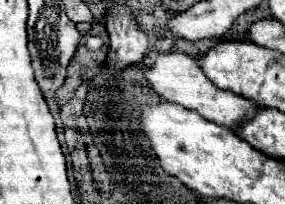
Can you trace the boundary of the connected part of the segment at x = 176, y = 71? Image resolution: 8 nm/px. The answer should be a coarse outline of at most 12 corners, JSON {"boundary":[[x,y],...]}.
{"boundary":[[159,53],[145,79],[161,99],[235,129],[253,101],[215,87],[185,53]]}

